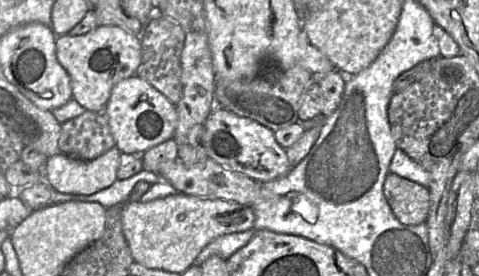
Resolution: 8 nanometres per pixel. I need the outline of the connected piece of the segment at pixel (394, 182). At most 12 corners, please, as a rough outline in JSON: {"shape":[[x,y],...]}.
{"shape":[[389,172],[383,192],[399,222],[426,222],[426,187]]}

